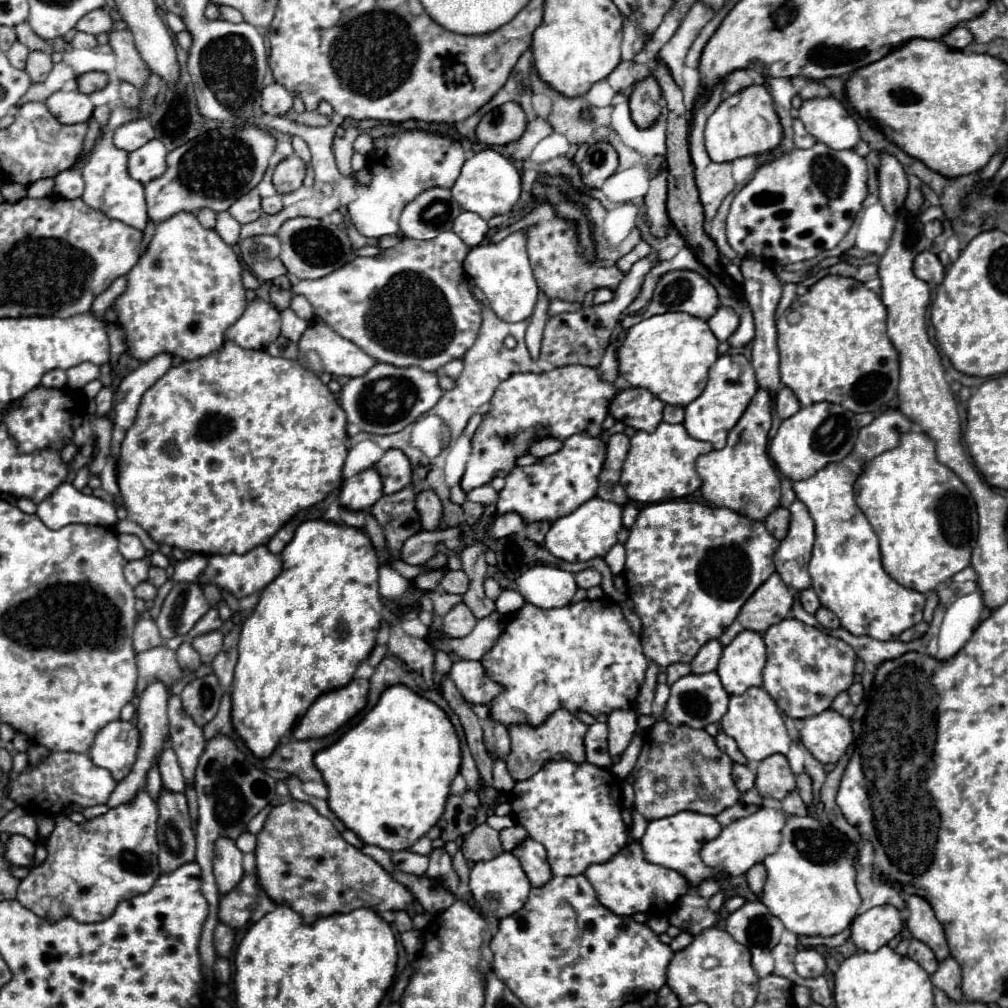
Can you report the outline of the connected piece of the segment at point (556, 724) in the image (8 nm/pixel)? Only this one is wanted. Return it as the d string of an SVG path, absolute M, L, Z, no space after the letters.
M557 709L541 727L529 727L529 725L511 725L511 753L507 755L505 763L515 781L529 779L535 775L545 763L549 761L573 761L573 763L585 763L585 747L583 739L587 733L587 725L579 721L575 715L571 715L567 709Z

